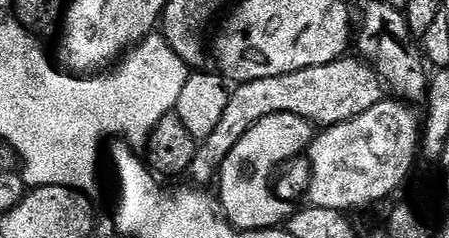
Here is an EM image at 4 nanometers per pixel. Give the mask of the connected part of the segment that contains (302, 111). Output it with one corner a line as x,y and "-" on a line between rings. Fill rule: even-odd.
343,57
328,65
296,69
292,73
280,73
280,77
260,77
256,81
238,83
233,88
228,110
224,113
220,125
216,125
216,129
212,129
212,133
201,140
198,155
192,161
188,172
189,178
194,178
193,182
198,185
210,185
213,179
215,182
219,178
223,163
236,149
238,142
248,133
248,129
252,129
257,123
264,121
264,117
272,117
280,113
292,113
304,117
310,123
328,128
344,121
352,121
356,117
360,117
360,113
368,113
368,109
372,109
372,105
381,103
384,98
384,92
382,92
384,80
369,62
358,57
350,58

